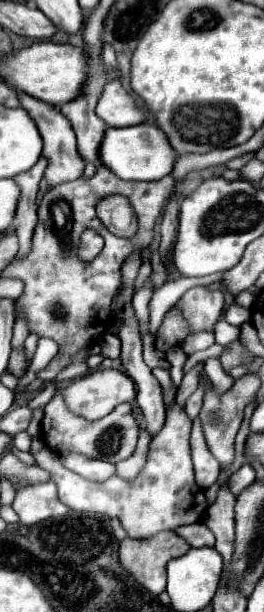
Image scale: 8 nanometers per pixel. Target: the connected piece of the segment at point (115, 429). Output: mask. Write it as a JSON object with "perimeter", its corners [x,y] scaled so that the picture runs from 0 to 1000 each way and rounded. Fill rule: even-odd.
{"perimeter":[[[208,641],[193,657],[170,663],[170,683],[159,688],[159,701],[170,701],[170,721],[178,729],[223,742],[246,739],[299,739],[337,748],[383,748],[405,755],[458,755],[481,752],[519,729],[527,716],[527,696],[504,683],[496,660],[451,660],[420,676],[405,676],[383,686],[322,686],[307,680],[277,680],[277,673],[254,670],[254,660],[239,657],[239,644]]]}

